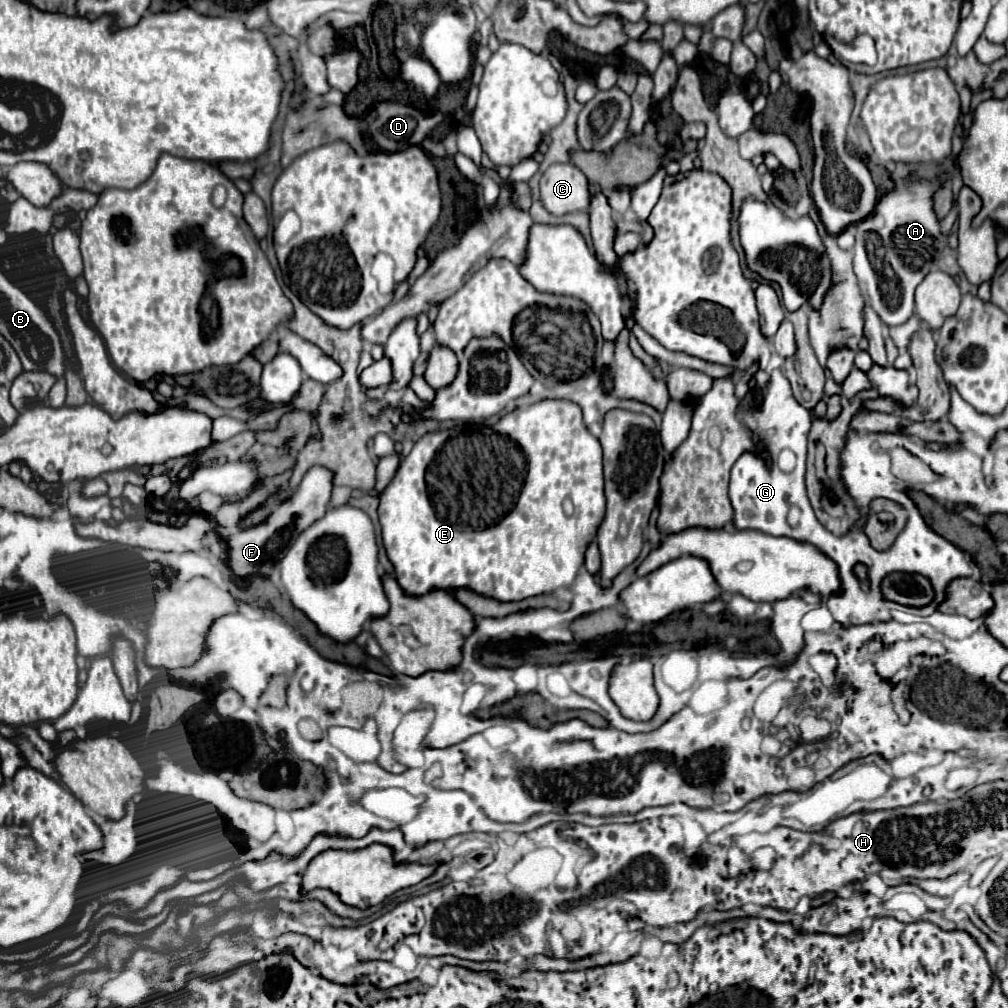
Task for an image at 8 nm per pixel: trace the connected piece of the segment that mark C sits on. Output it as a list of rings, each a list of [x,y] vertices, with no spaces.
[[[554,163],[540,179],[540,201],[552,215],[584,211],[590,203],[588,179],[572,163]]]

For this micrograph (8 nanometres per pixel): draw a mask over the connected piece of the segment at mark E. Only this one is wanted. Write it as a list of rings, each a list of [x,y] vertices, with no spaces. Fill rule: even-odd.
[[[540,401],[526,409],[516,409],[504,415],[496,425],[482,427],[480,425],[460,425],[452,431],[428,433],[424,435],[412,449],[412,453],[400,463],[394,479],[382,491],[380,497],[380,525],[382,525],[382,539],[388,553],[388,559],[394,563],[394,575],[400,587],[410,595],[426,595],[432,589],[456,589],[468,587],[480,595],[494,597],[498,601],[520,601],[532,595],[542,595],[554,589],[568,589],[574,583],[574,577],[584,561],[584,551],[588,543],[594,539],[596,529],[604,517],[604,479],[602,479],[602,447],[596,437],[592,437],[582,423],[582,411],[572,401]],[[570,497],[574,503],[574,513],[568,517],[562,511],[562,499]]]

